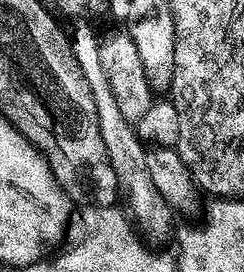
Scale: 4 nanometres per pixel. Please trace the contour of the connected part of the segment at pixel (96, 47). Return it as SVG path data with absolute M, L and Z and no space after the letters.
M80 34L73 39L72 49L74 59L78 61L81 81L85 89L90 91L92 114L96 119L96 125L100 136L104 140L104 148L108 152L108 164L116 178L117 193L126 197L126 206L134 217L133 225L143 235L147 234L154 242L162 242L170 234L170 217L172 211L170 205L156 192L156 184L152 184L152 176L148 176L148 164L146 163L147 149L138 136L138 131L131 123L120 116L120 108L116 108L112 92L106 83L104 70L100 68L100 44L88 34Z

